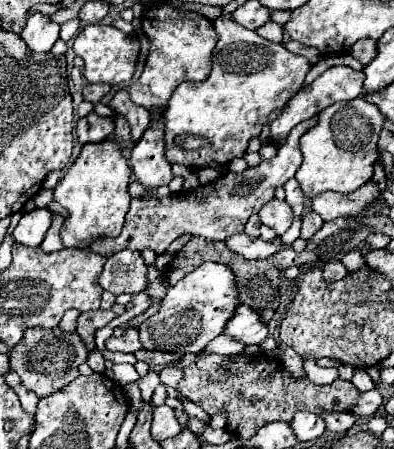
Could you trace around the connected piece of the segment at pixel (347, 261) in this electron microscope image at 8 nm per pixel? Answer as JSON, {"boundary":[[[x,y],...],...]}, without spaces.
{"boundary":[[[353,250],[345,254],[341,258],[341,262],[348,272],[357,271],[366,264],[363,255],[358,250]]]}

